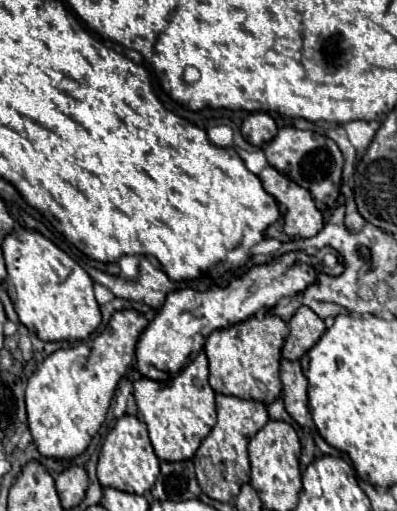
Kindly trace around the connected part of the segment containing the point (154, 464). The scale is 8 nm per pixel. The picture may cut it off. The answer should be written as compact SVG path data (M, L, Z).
M122 416L112 432L106 436L98 460L98 482L102 488L116 488L120 492L146 494L152 490L156 476L160 474L160 460L148 438L146 424L136 416Z

